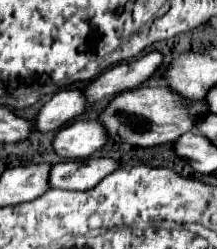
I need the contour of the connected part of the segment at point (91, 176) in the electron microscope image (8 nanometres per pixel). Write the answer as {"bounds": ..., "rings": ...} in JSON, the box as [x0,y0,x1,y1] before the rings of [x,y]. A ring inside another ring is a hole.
{"bounds":[50,159,120,191],"rings":[[[84,159],[84,161],[64,161],[52,167],[50,171],[50,187],[70,189],[70,191],[86,191],[100,183],[110,171],[116,171],[120,163],[116,159]]]}

